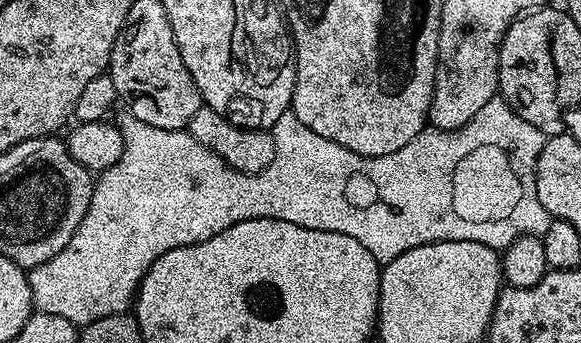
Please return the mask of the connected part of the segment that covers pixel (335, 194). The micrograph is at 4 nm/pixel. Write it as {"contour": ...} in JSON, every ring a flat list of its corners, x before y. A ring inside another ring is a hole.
{"contour":[[500,96,492,97,479,111,479,115,472,117,462,129,446,131,426,127,421,130,421,134,414,141,407,143,407,147,391,155,379,155,378,157,364,157,331,139,323,139,323,135,315,135,311,127,299,123,299,119,290,111,279,115,275,126,277,138,275,159,262,173,241,173,231,168,223,159,219,159,219,155,215,155,215,151,203,147,203,143,199,143,199,139,192,137,185,129,151,127,132,115,125,115,125,118,119,121,119,128,125,144,121,161,115,163,115,167,104,170,96,178,89,210,87,215,83,215,83,223,79,223,75,235,71,235,71,243,67,243,67,247,63,247,59,255,47,259,47,263,28,270,34,310,47,315,63,315,63,319,67,319,78,327,95,323,95,319,103,319,107,315,130,312,137,296,137,290,141,287,141,280,147,275,151,263,167,255,167,251,188,245,198,245,219,235,219,231,227,231,227,227,247,219,283,219,283,223,295,223,299,227,307,227,315,231,339,231,343,235,351,235,351,239,359,239,359,243,363,243,363,247,371,251,371,255,378,263,399,259,399,255,403,255,403,251,411,251,411,247,423,247,427,243,436,241,478,241,486,245,488,249,504,251,511,243,515,243,515,239,530,235,544,235,551,220,543,203,539,203,539,195,535,187,537,160,547,140,545,133,539,131,539,127,531,127,531,123,527,123,527,119,517,114]]}

